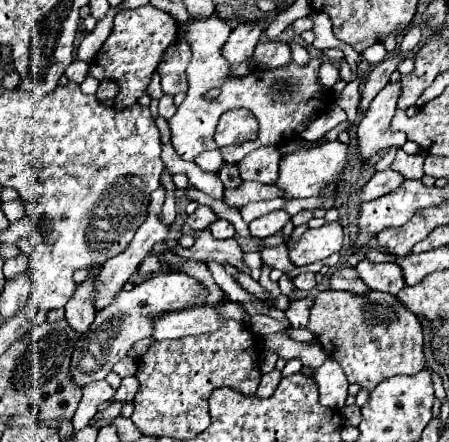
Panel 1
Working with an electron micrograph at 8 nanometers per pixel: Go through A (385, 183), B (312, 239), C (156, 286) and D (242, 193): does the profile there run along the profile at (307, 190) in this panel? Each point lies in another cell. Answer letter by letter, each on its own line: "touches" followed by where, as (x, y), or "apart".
A: apart
B: apart
C: apart
D: touches (278, 189)

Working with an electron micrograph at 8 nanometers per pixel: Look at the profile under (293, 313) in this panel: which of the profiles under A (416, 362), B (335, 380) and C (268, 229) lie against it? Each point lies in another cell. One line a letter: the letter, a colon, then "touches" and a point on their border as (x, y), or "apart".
A: touches (311, 308)
B: apart
C: apart

